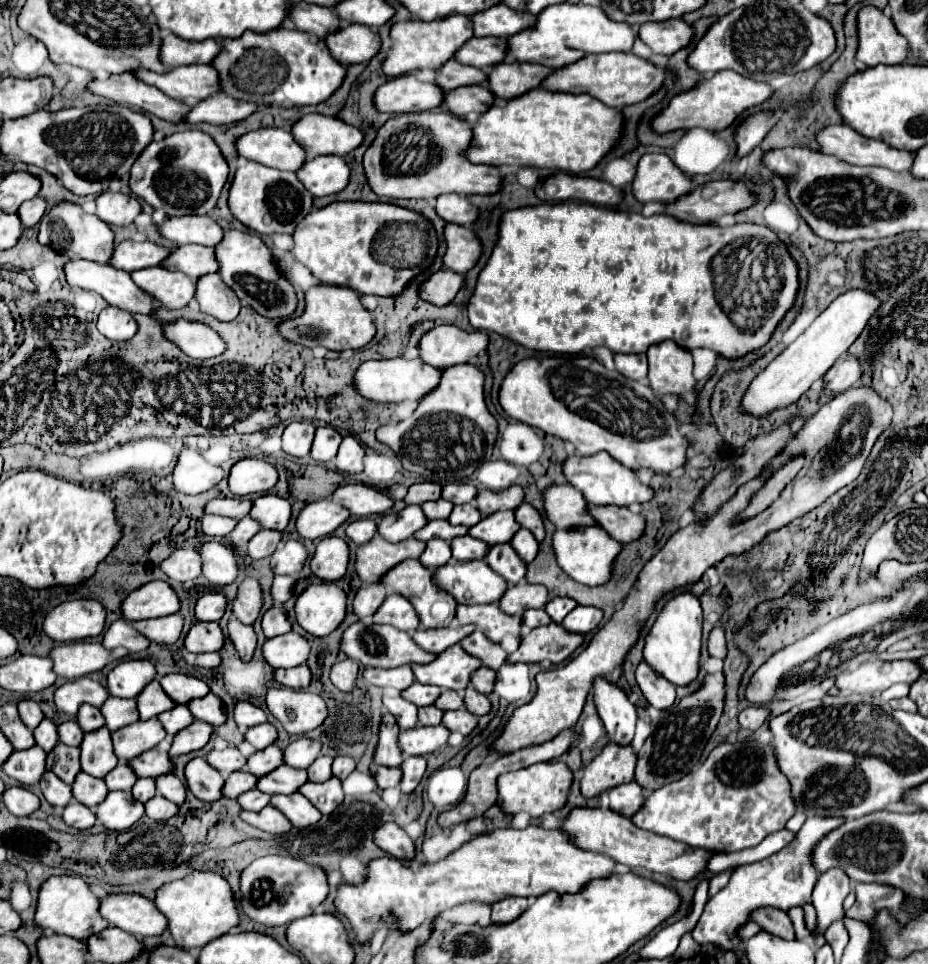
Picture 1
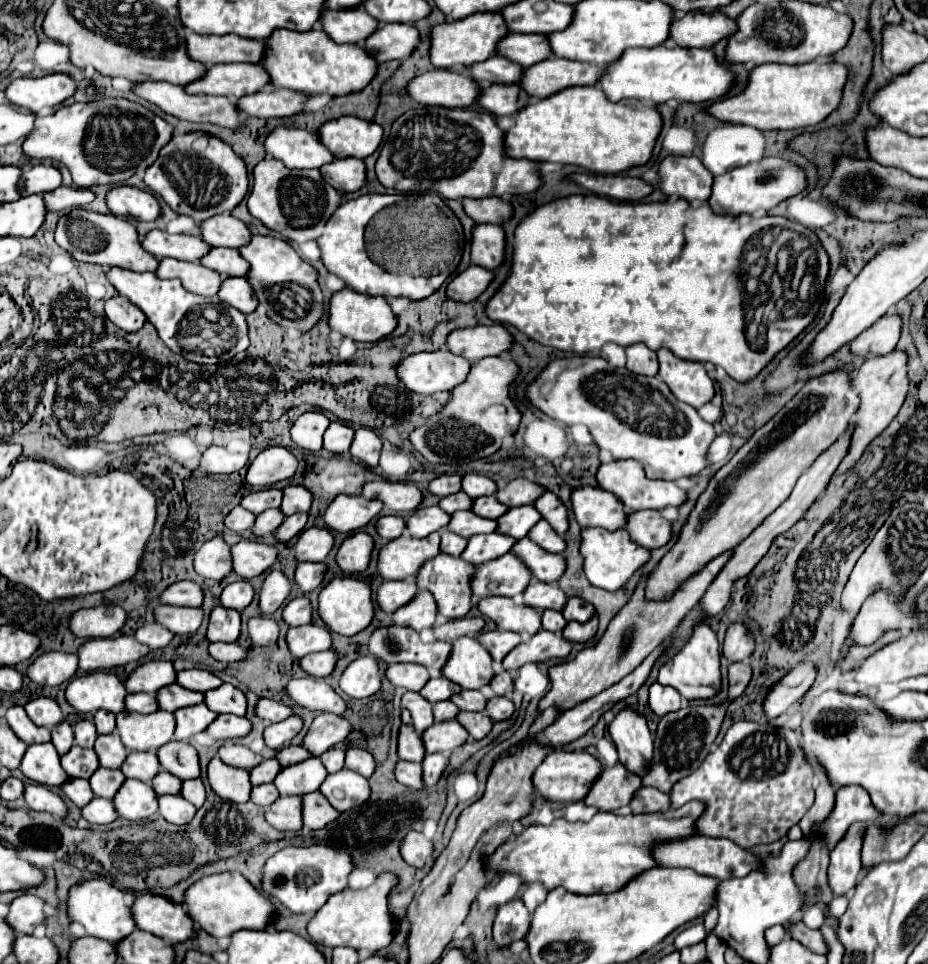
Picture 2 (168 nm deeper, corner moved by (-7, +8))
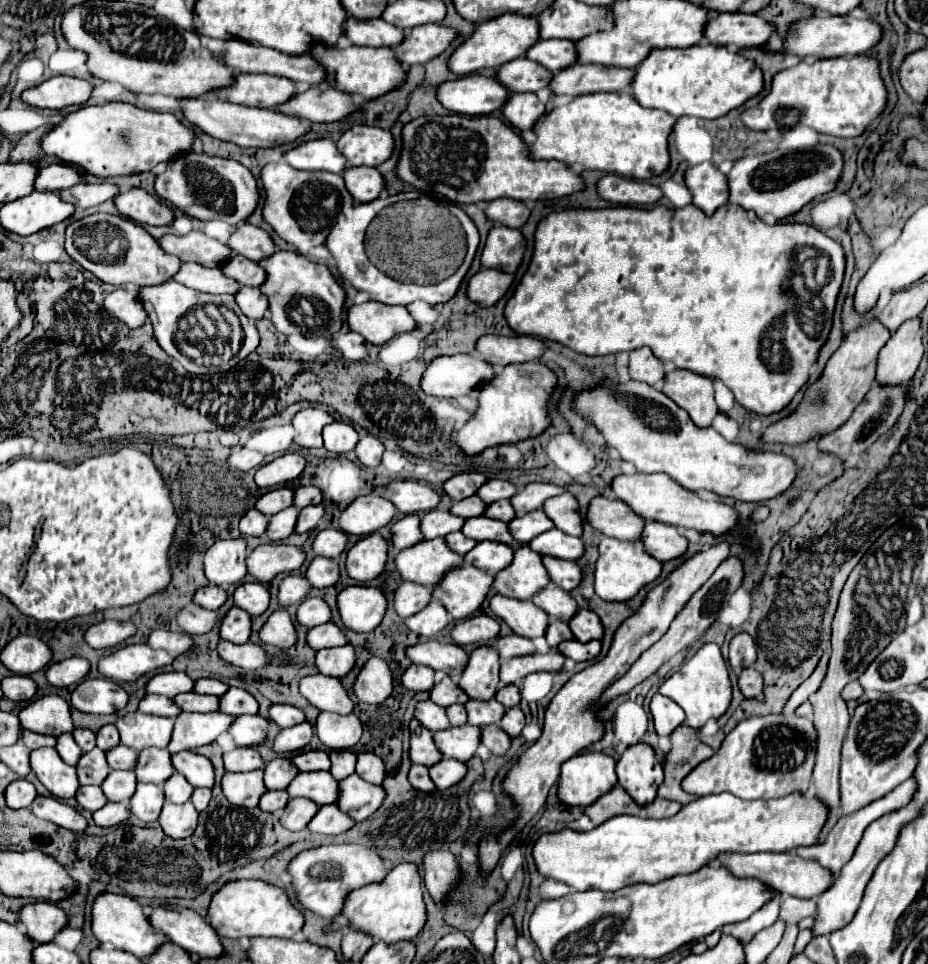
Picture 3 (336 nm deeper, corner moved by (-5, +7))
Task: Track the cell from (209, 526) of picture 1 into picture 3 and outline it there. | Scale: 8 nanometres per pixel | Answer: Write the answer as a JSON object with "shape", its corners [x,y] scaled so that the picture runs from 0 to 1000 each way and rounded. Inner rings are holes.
{"shape":[[[269,528],[261,538],[259,538],[259,551],[261,555],[274,555],[280,557],[282,553],[287,553],[291,536],[280,532],[278,528]]]}

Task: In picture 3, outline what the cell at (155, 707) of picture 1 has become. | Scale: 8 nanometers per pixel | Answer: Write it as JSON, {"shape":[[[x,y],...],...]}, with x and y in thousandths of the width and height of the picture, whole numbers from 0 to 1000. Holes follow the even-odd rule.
{"shape":[[[196,719],[194,723],[188,723],[190,731],[194,731],[196,738],[211,738],[211,740],[231,740],[235,738],[237,725],[233,721],[213,721],[213,719]]]}

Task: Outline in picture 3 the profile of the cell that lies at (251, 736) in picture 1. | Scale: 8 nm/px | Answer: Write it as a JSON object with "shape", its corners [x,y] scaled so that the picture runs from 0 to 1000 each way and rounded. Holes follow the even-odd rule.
{"shape":[[[330,748],[328,752],[317,752],[315,756],[304,756],[300,765],[291,771],[293,779],[297,781],[317,781],[328,777],[336,769],[336,752]]]}

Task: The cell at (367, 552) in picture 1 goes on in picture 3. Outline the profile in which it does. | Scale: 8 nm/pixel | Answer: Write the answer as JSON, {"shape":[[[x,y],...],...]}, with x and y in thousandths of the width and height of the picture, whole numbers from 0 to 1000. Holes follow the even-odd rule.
{"shape":[[[474,557],[453,561],[453,565],[435,570],[427,576],[427,588],[433,594],[433,601],[466,609],[470,609],[483,592],[498,588],[498,584],[500,580]]]}

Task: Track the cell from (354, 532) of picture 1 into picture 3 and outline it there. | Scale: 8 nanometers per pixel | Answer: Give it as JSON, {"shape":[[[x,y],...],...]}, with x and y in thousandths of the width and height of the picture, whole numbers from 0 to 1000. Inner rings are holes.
{"shape":[[[438,534],[435,538],[431,538],[422,545],[422,565],[427,572],[440,570],[453,561],[457,561],[457,555],[453,551],[450,534]]]}

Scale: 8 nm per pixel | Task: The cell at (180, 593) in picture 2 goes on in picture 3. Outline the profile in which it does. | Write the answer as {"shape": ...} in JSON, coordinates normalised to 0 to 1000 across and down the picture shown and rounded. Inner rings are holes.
{"shape":[[[233,607],[218,609],[209,617],[209,626],[220,628],[222,632],[228,632],[228,634],[235,634],[244,626],[244,621],[246,621],[244,613],[239,609],[233,609]]]}

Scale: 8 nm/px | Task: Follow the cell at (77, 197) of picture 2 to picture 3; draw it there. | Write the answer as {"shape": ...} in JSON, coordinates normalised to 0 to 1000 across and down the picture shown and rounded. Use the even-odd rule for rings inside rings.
{"shape":[[[86,190],[65,198],[65,204],[69,204],[69,209],[78,209],[82,215],[95,217],[116,206],[123,206],[127,200],[129,194],[123,190]]]}

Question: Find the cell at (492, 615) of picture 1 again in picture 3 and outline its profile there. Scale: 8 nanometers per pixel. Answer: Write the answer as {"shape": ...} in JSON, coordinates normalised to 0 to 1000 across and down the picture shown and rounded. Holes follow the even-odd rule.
{"shape":[[[532,617],[528,621],[528,632],[534,640],[543,642],[545,648],[556,659],[563,659],[569,663],[584,661],[593,644],[593,640],[582,630],[578,630],[573,623],[550,621],[543,617]]]}

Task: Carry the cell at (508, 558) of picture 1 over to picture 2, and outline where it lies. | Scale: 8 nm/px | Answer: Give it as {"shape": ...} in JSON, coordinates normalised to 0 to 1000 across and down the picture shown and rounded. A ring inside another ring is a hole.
{"shape":[[[569,558],[558,560],[550,573],[554,577],[558,577],[567,585],[567,589],[573,593],[573,598],[584,604],[599,604],[601,598],[606,598],[606,589],[608,589],[606,577],[593,575],[593,573],[580,568]]]}

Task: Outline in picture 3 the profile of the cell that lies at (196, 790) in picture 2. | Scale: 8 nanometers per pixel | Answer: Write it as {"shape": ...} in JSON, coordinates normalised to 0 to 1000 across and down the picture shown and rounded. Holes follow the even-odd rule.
{"shape":[[[209,818],[205,831],[209,833],[211,841],[220,841],[224,837],[224,833],[226,833],[226,827],[228,827],[226,818]]]}

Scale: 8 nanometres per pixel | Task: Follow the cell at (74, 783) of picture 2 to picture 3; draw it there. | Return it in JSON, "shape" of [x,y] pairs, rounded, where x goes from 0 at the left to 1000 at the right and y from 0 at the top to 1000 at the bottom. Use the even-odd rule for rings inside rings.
{"shape":[[[86,816],[84,818],[84,823],[82,823],[82,831],[91,837],[91,839],[95,839],[95,841],[106,841],[106,839],[110,839],[114,833],[116,833],[116,829],[112,827],[112,823],[110,823],[110,818],[103,818],[103,816]]]}

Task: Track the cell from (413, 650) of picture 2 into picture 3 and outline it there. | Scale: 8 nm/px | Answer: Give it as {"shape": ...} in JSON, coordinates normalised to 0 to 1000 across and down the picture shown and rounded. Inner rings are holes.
{"shape":[[[457,665],[446,671],[440,671],[438,679],[448,690],[461,690],[468,696],[478,696],[489,706],[494,706],[500,698],[504,688],[504,677],[489,669],[489,667],[474,667],[474,665]]]}

